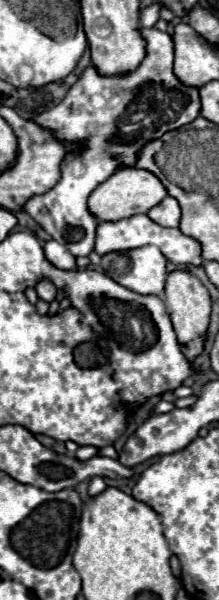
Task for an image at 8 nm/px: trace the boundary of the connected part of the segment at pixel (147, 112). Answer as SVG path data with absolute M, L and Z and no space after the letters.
M140 29L140 35L146 41L148 55L138 73L100 75L98 69L90 65L58 105L32 119L56 141L74 145L84 143L84 149L66 153L60 181L48 193L34 195L24 205L24 211L74 257L90 255L94 251L98 219L88 209L90 193L116 171L134 167L144 145L160 139L168 131L192 123L200 115L200 89L184 85L172 69L172 37L158 29Z

